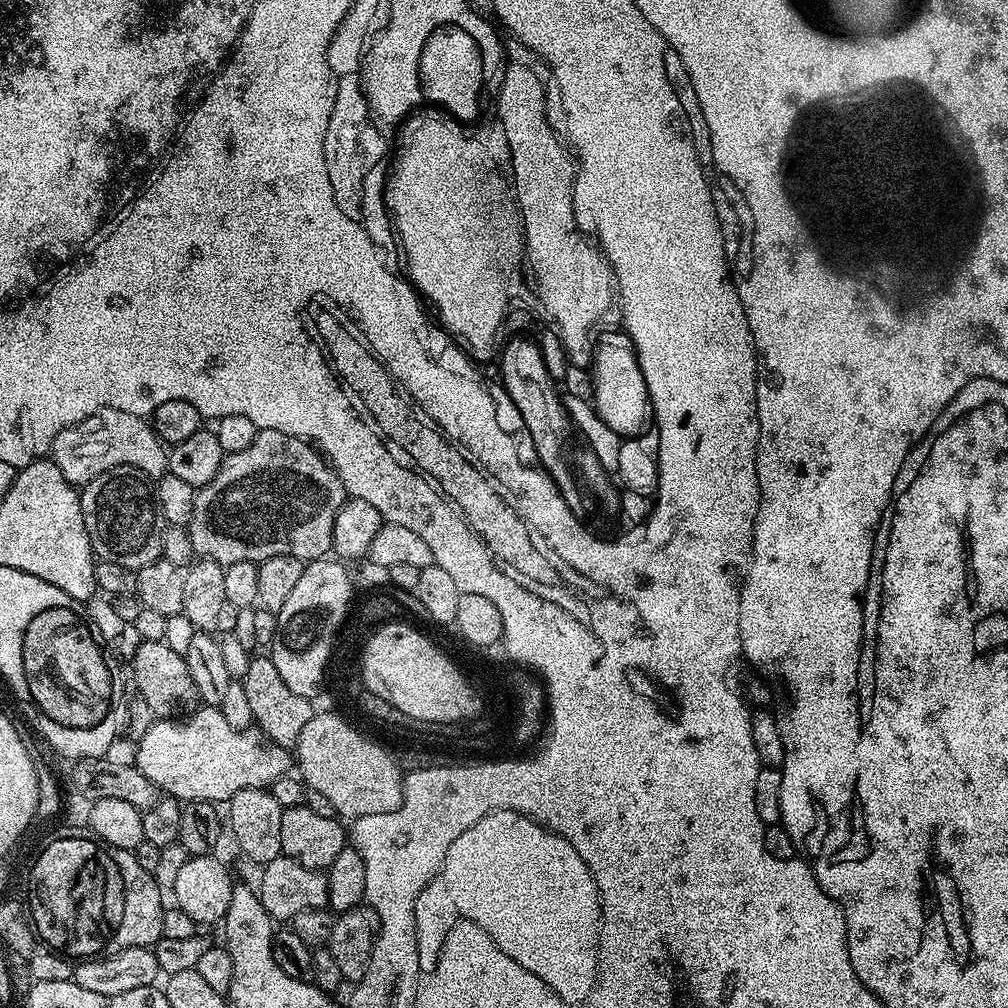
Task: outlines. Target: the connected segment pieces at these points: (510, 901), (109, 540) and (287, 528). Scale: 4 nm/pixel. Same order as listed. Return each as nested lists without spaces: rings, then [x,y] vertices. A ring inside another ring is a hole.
[[[516,811],[492,812],[490,815],[483,816],[470,829],[458,834],[458,838],[454,838],[450,850],[446,850],[442,873],[445,876],[446,886],[454,897],[459,915],[465,920],[482,926],[482,930],[486,930],[486,934],[490,934],[490,938],[496,943],[498,950],[502,950],[502,954],[509,955],[514,959],[514,962],[518,962],[520,966],[530,970],[530,974],[534,974],[534,978],[541,985],[590,984],[586,986],[592,986],[597,983],[600,966],[600,926],[602,923],[600,891],[596,885],[594,873],[589,870],[586,862],[582,862],[580,849],[572,845],[572,841],[567,840],[561,833],[553,832],[539,820],[532,820]]]
[[[113,470],[95,476],[89,484],[83,485],[80,492],[82,518],[86,522],[86,534],[92,543],[93,553],[106,562],[118,562],[133,570],[145,568],[150,562],[161,559],[162,538],[165,523],[156,507],[156,497],[149,481],[132,470]]]
[[[261,428],[246,450],[225,455],[218,474],[197,491],[192,517],[186,527],[196,556],[225,566],[275,556],[293,556],[307,562],[327,557],[332,552],[334,520],[345,499],[340,475],[309,441],[301,436],[282,434],[282,430]]]

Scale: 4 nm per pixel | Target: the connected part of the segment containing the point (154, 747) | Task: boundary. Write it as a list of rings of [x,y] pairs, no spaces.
[[[200,706],[184,718],[160,718],[144,732],[140,745],[136,748],[134,763],[136,768],[160,788],[161,793],[181,802],[189,800],[207,800],[209,802],[227,802],[238,790],[247,788],[268,788],[283,776],[289,775],[294,764],[294,756],[281,744],[274,744],[259,730],[241,730],[235,728],[220,712],[219,707]]]

